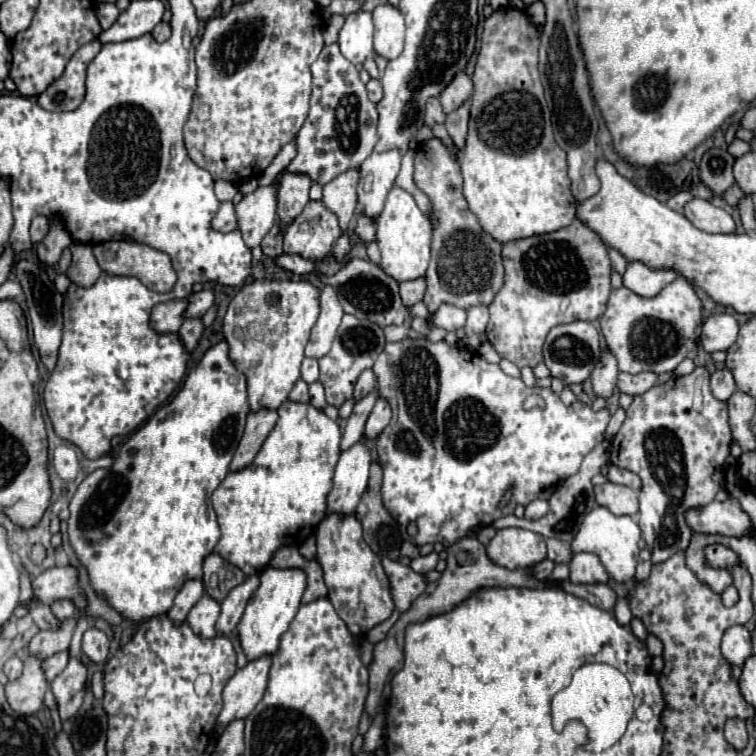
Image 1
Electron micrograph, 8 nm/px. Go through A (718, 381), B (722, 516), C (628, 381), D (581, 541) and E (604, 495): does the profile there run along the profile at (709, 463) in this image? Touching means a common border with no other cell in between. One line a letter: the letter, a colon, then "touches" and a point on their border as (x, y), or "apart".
A: touches (713, 394)
B: touches (690, 508)
C: touches (646, 390)
D: touches (640, 529)
E: touches (638, 504)

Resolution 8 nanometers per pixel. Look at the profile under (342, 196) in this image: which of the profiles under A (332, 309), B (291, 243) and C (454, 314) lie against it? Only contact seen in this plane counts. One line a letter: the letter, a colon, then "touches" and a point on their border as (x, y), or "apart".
A: apart
B: touches (333, 214)
C: apart

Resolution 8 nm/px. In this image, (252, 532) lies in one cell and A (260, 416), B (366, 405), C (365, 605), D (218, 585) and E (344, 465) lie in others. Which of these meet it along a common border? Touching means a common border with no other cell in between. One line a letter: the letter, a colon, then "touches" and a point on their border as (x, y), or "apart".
A: touches (261, 445)
B: touches (340, 440)
C: touches (319, 523)
D: touches (231, 563)
E: touches (331, 484)

